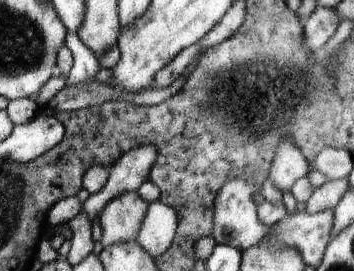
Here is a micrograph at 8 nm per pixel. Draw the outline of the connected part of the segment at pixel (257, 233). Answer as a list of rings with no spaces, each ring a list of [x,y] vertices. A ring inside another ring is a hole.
[[[234,178],[220,188],[214,200],[214,228],[212,228],[212,238],[216,240],[218,246],[228,245],[244,252],[262,242],[264,236],[270,232],[270,227],[260,222],[256,210],[257,204],[253,200],[253,195],[260,192],[260,188],[262,186],[256,184],[254,180],[244,178]]]

